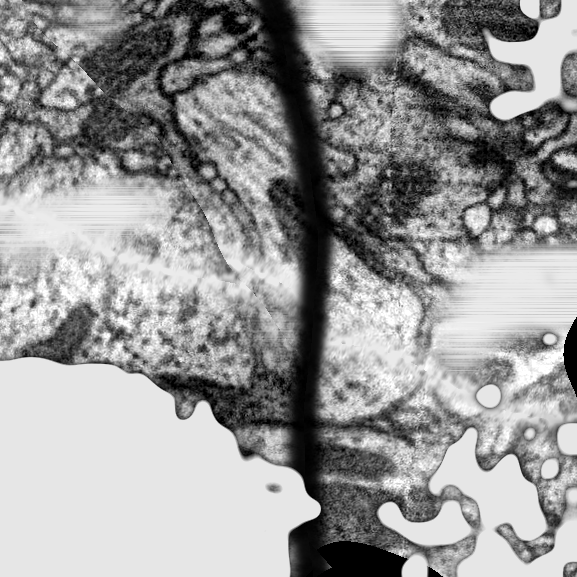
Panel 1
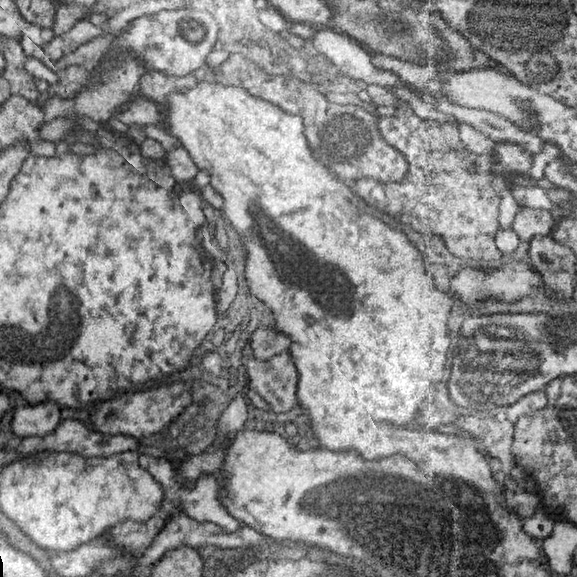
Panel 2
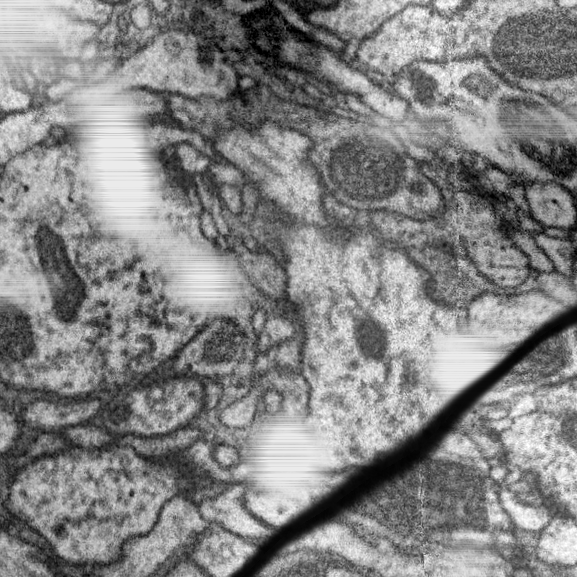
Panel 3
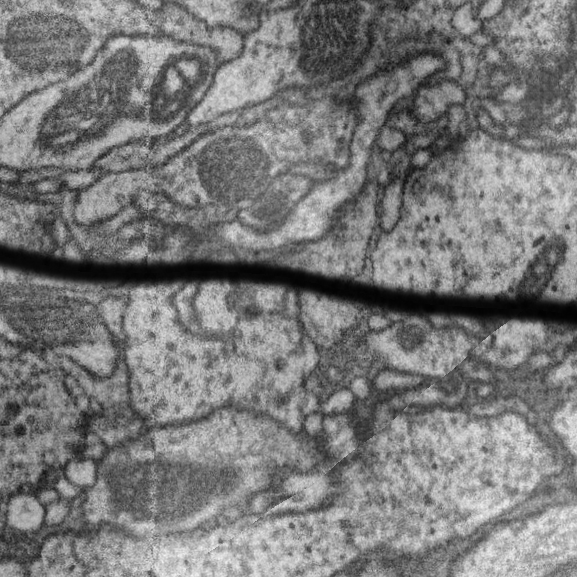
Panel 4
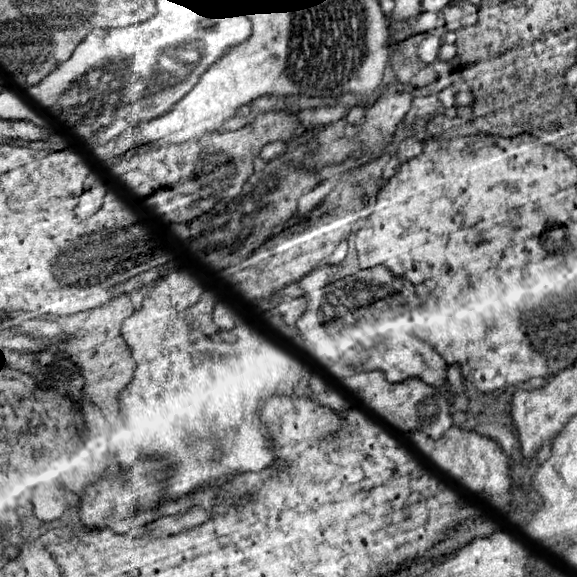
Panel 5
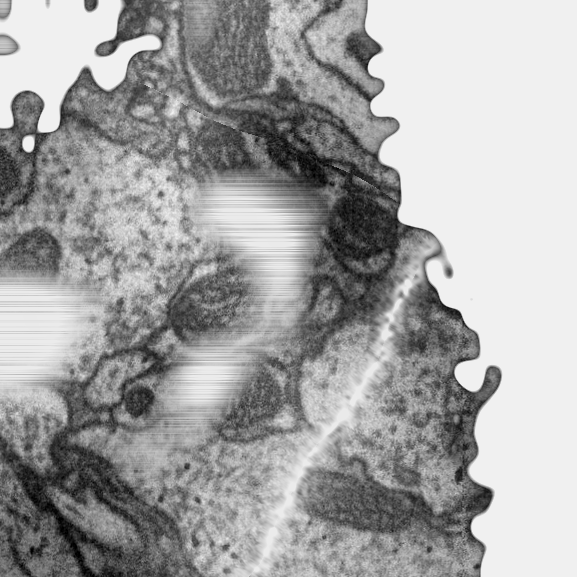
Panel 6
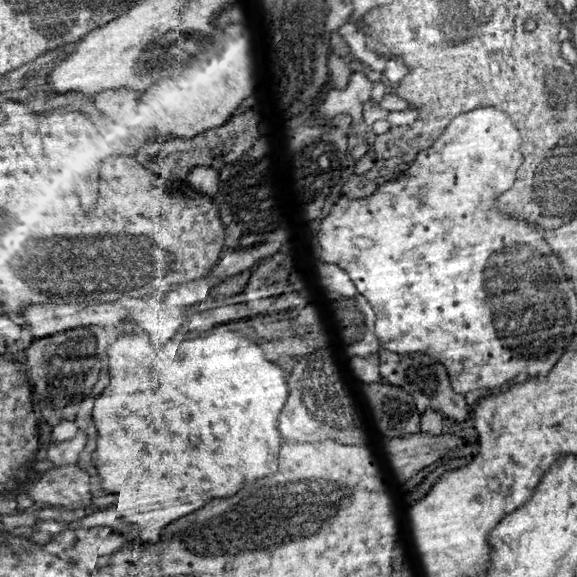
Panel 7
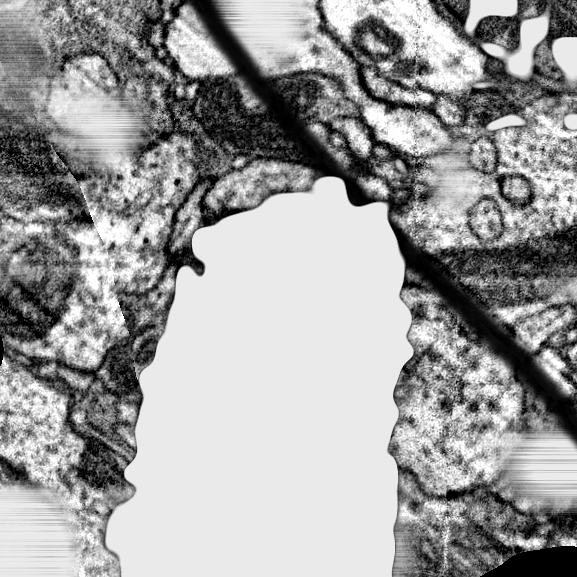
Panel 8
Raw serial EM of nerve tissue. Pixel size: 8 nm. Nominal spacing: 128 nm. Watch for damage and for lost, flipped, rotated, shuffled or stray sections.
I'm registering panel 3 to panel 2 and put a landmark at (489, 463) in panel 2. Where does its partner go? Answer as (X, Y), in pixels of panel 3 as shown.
(486, 457)

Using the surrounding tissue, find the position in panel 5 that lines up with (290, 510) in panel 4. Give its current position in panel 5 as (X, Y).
(305, 505)

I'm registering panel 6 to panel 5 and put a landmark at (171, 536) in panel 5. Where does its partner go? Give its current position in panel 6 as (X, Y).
(422, 537)

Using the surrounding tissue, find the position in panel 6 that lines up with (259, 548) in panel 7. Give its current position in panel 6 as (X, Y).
(354, 532)

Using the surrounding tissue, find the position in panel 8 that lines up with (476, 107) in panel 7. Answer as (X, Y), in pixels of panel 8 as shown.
(81, 47)

